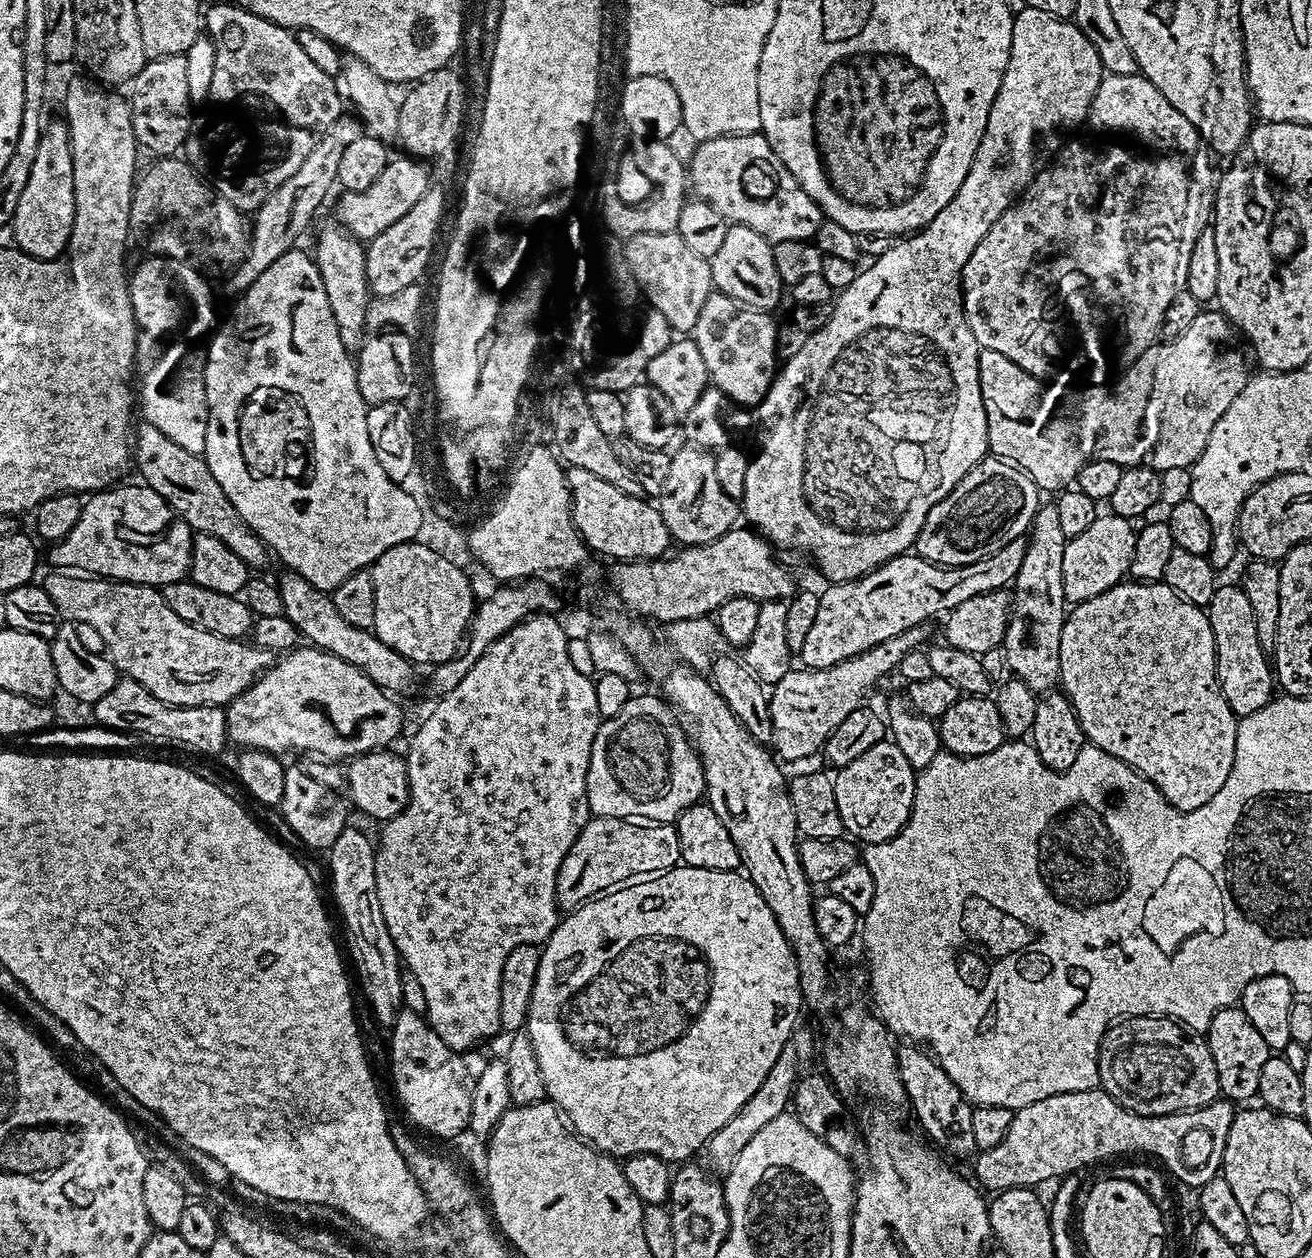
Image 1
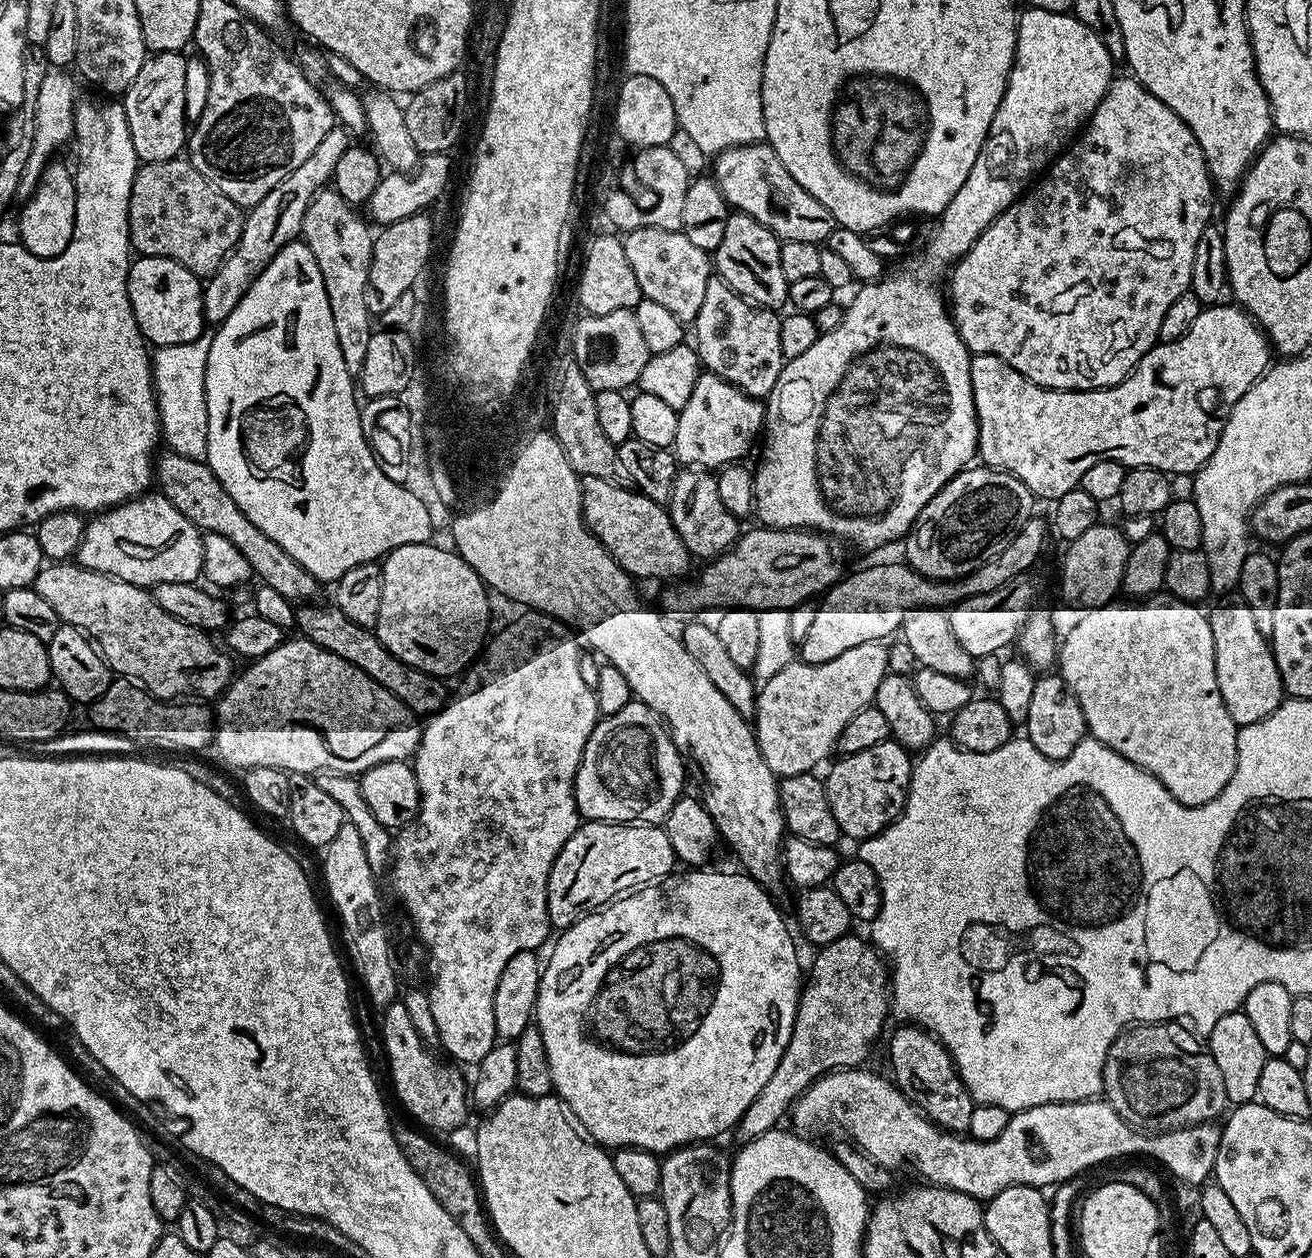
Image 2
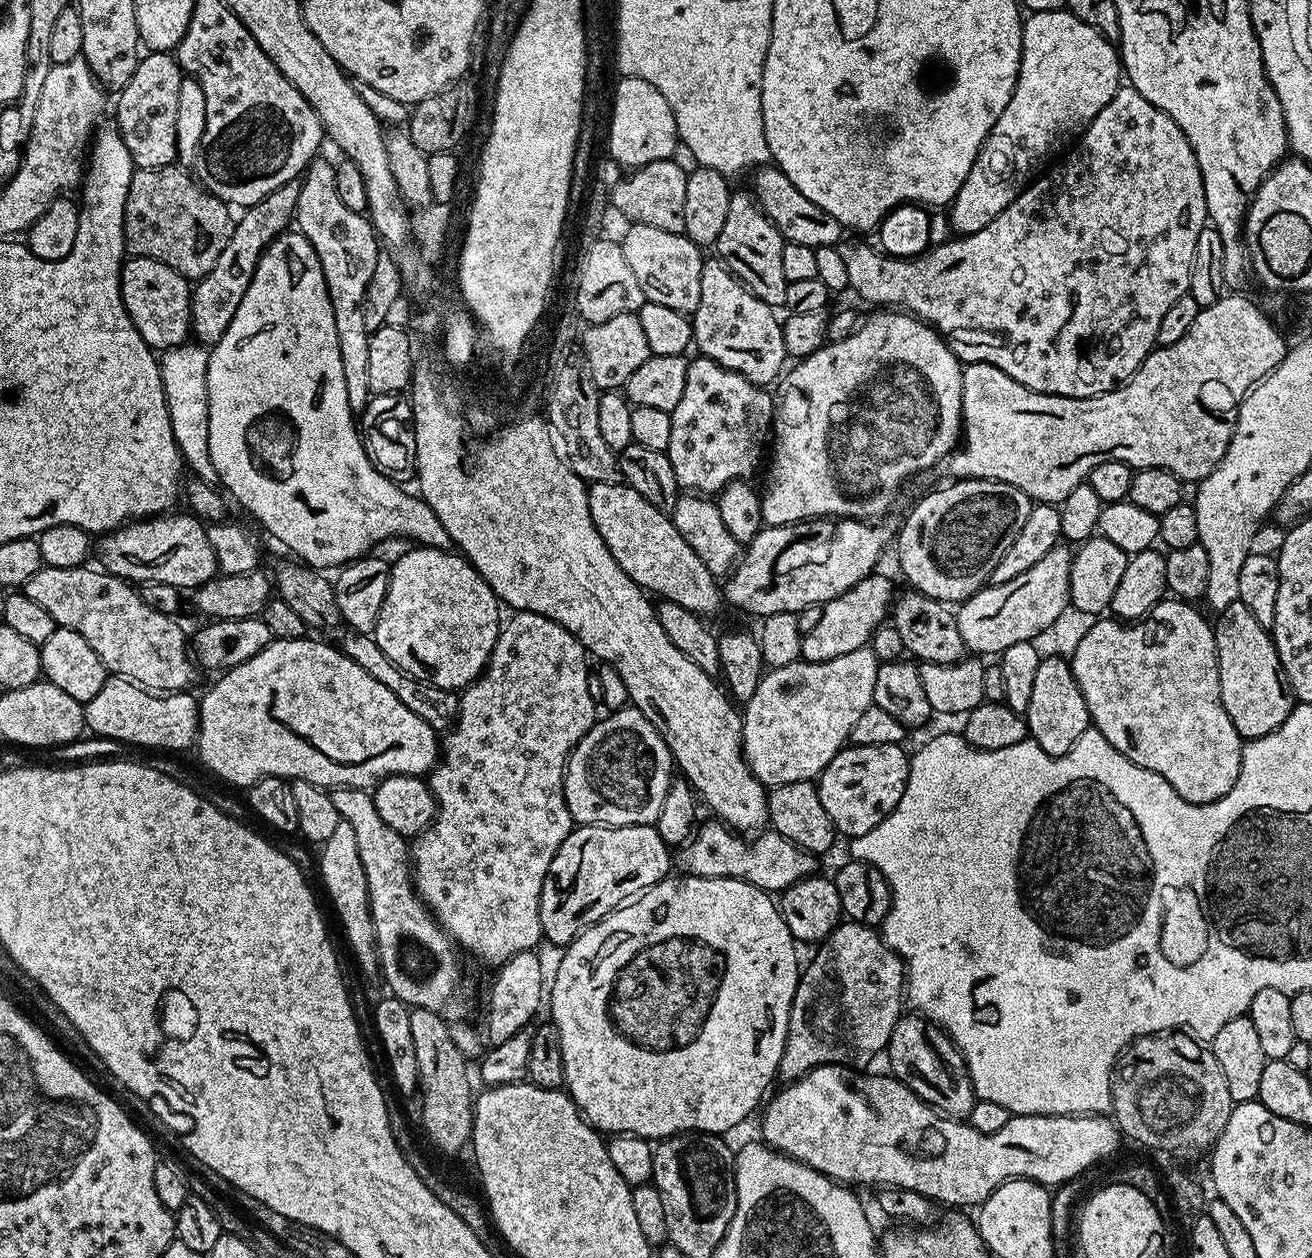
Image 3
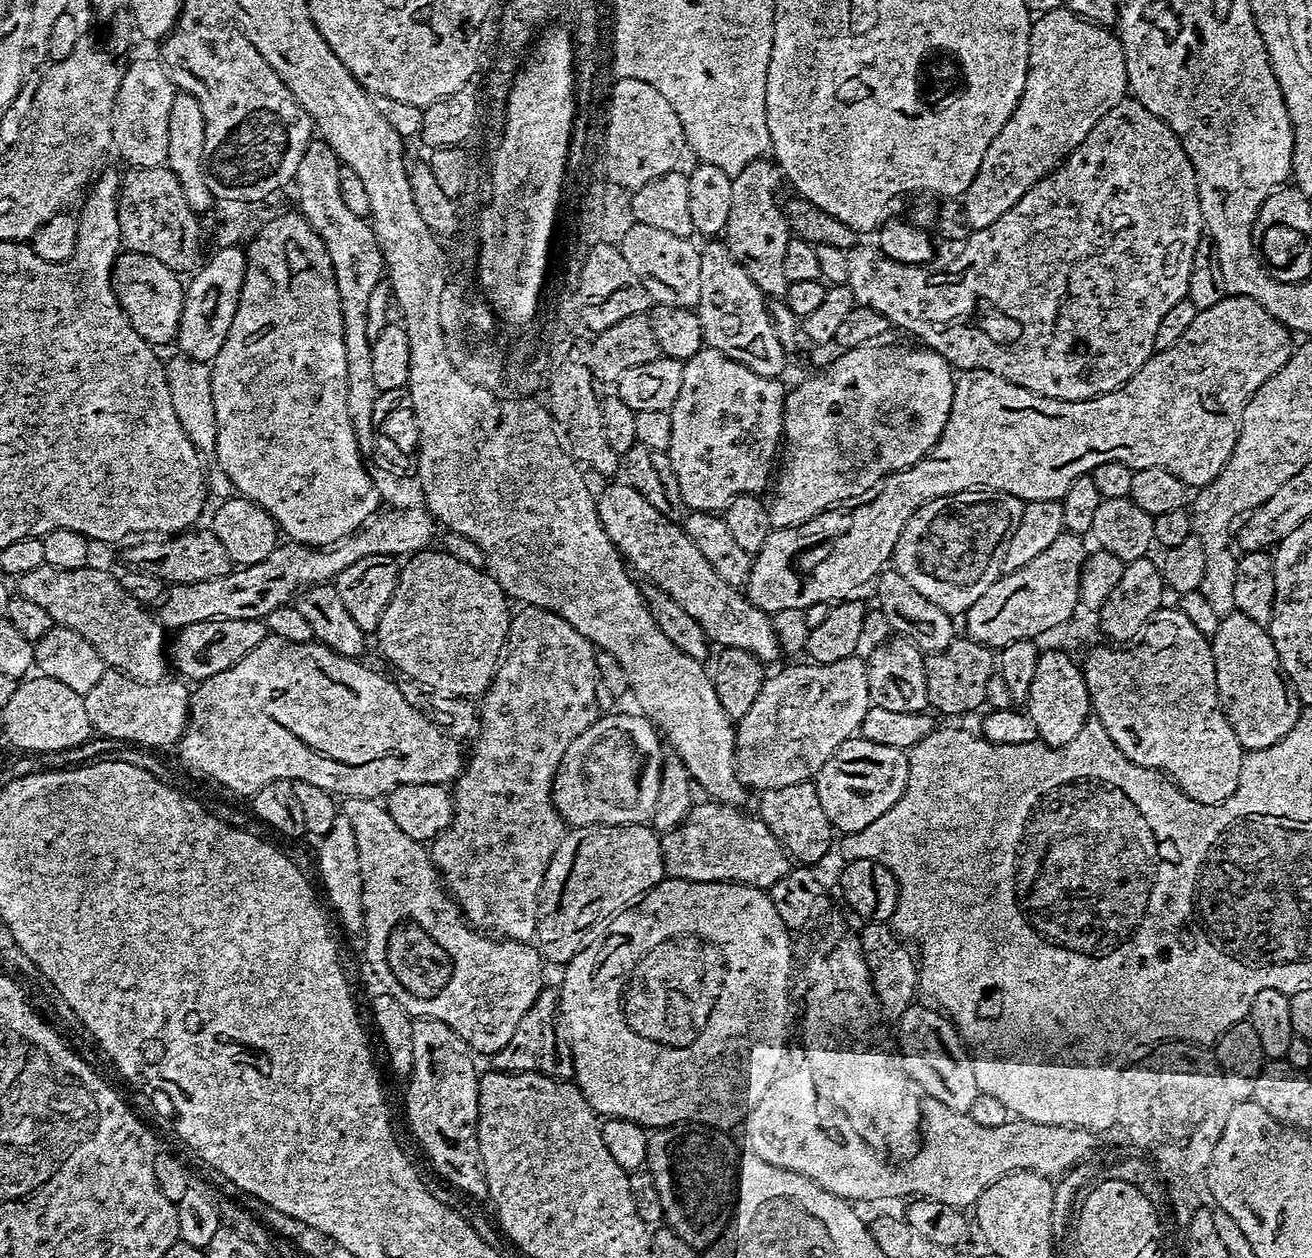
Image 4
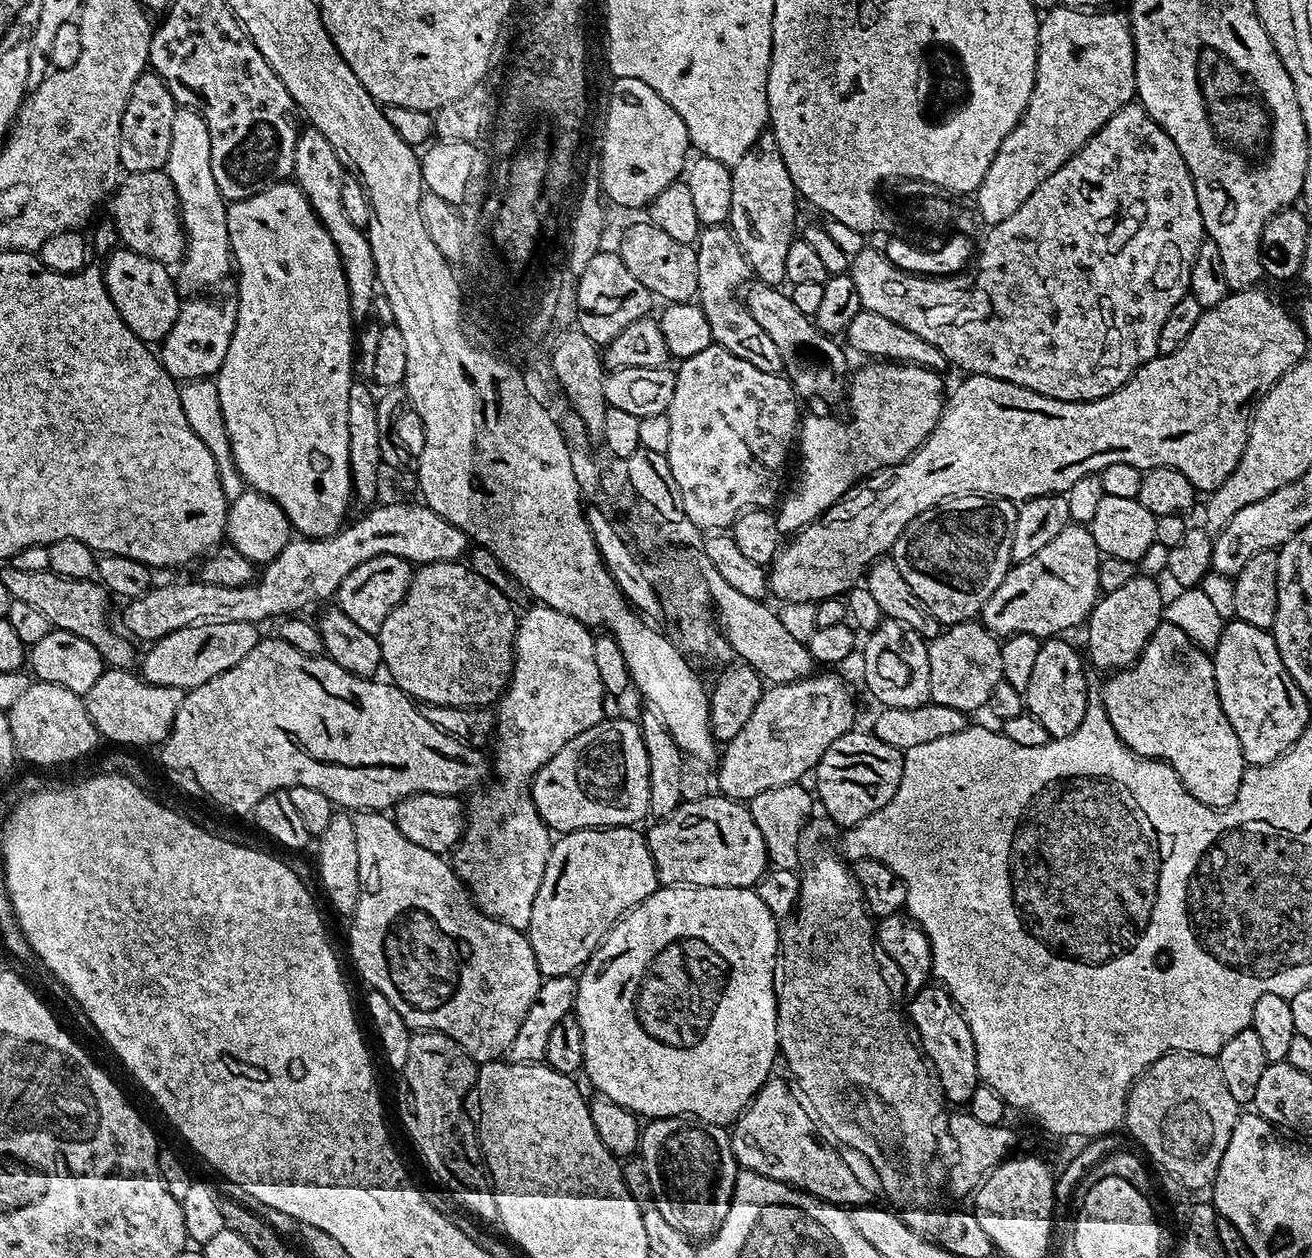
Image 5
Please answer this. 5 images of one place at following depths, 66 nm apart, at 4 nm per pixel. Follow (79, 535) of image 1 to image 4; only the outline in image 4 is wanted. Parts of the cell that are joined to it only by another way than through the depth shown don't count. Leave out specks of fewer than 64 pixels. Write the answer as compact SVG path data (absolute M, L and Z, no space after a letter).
M211 530L196 531L168 534L163 538L144 538L139 542L129 543L129 548L124 552L128 559L125 561L132 566L143 566L147 571L153 572L161 582L169 585L206 582L206 578L222 578L222 574L230 574L234 565L230 554L226 554L226 549L222 547L222 542L218 542Z

